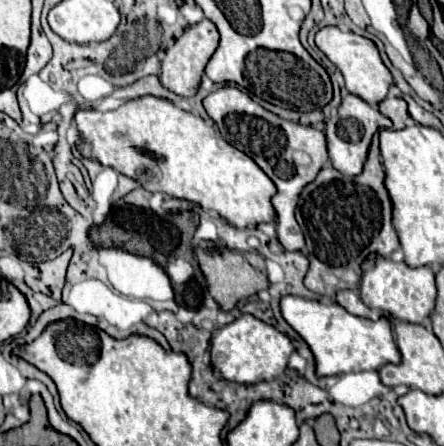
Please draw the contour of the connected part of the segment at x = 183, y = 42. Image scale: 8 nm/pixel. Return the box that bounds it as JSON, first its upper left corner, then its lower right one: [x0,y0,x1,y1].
[160,18,218,96]

